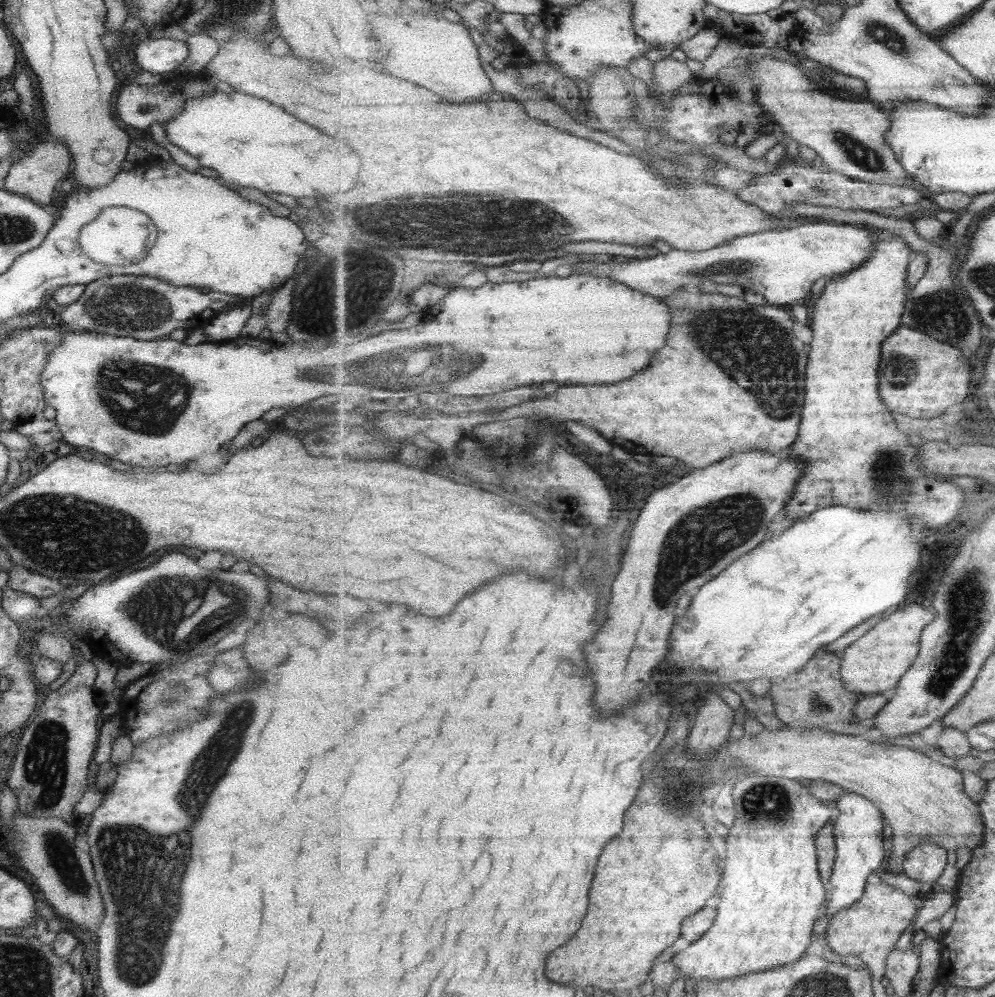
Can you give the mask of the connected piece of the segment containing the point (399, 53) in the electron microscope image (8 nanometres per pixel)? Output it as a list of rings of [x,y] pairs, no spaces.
[[[405,10],[401,14],[405,14],[405,18],[401,16],[387,18],[379,14],[371,20],[371,28],[381,42],[381,62],[393,76],[415,82],[419,86],[427,86],[429,90],[435,90],[439,96],[443,96],[447,102],[453,102],[453,104],[479,104],[487,98],[487,94],[493,93],[491,80],[487,78],[487,72],[481,66],[483,62],[479,58],[479,46],[475,46],[467,27],[461,23],[445,20],[442,14],[426,17],[425,15],[411,15]]]

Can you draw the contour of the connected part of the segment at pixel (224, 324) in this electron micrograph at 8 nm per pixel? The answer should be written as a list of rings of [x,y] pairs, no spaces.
[[[247,303],[237,306],[234,304],[225,311],[218,312],[207,324],[200,328],[205,343],[239,342],[241,327],[249,316]]]

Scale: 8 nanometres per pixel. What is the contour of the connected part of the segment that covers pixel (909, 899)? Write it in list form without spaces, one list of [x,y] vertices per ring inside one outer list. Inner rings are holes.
[[[886,878],[877,888],[869,884],[865,896],[849,909],[841,910],[830,918],[826,928],[826,943],[841,957],[852,954],[864,960],[875,981],[881,980],[885,977],[886,962],[895,949],[895,944],[901,940],[901,936],[909,933],[909,928],[914,923],[919,910],[918,902],[906,891],[891,886]]]

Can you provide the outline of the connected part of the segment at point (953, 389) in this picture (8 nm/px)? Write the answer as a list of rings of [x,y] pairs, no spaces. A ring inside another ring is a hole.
[[[902,324],[887,338],[887,342],[883,342],[883,362],[879,370],[883,402],[891,411],[938,423],[947,408],[961,405],[967,399],[972,369],[968,354],[967,358],[959,348],[941,344],[927,333]]]

